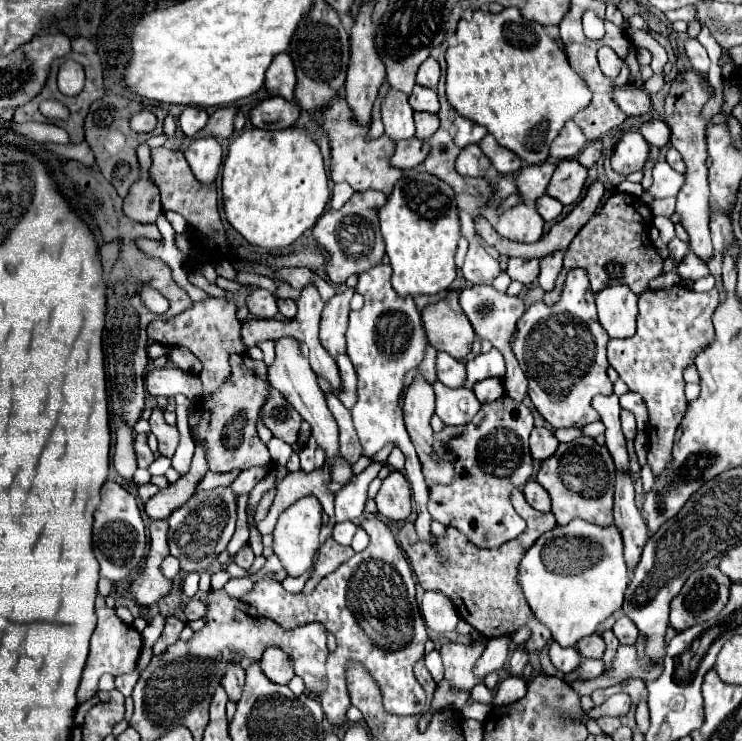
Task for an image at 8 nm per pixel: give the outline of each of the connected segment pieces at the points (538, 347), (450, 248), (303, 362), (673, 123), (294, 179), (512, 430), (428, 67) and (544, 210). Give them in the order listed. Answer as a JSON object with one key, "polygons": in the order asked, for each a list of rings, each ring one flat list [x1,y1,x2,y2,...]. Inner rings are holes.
{"polygons":[[[572,269,568,273,558,303,532,303,518,319,514,355,528,377,528,395,534,407,552,427,584,427,600,419,592,407,592,399,600,393,612,393,612,383,606,375,608,339,606,329,596,317,594,293,584,269]],[[416,167,410,171,404,171,400,181,396,183,394,191,388,197,388,205,384,205,378,211,380,217,380,229,382,237,386,241,386,255,390,257,390,265,394,269,392,273,392,287,400,297,406,295,436,295,440,291,448,291,452,281,456,279,456,245,460,239,460,221,458,221,458,207,456,197,450,185,440,181,434,175,424,173,424,169]],[[278,339,276,341,276,361,268,367,268,377,270,377,272,387,278,389,286,397,286,401,300,413,300,417,306,423,310,423,312,435,314,435,318,447,326,453,326,461,330,463,332,481,336,481,340,485,346,485,348,481,352,481,354,479,352,467,350,467,350,463,346,459,340,457,340,451,338,451,338,447,340,447,338,445,338,425,336,425,328,405,326,405,322,389,318,387,318,377,312,371,308,359,302,357,296,339]],[[694,71,680,73,684,83,672,83,670,93,666,97,666,123,672,133,672,147,676,147,686,163,686,173,684,173,684,185,678,193,678,203,676,203,676,213,680,215,680,223,690,235,690,249,704,261,712,257,712,241,710,241,710,227,708,227,708,169,706,169,706,137,704,137,704,121,700,119,702,105,708,101,710,91,708,85,702,81,702,77]],[[296,125,276,131,258,129,258,127,242,131,232,141,228,149,228,157,222,167,222,199,224,199,226,219,238,233,242,233,246,241,268,249,288,247,318,221,330,199,328,177,320,147,314,143,308,129]],[[508,395,500,397,498,401,482,405,478,415,466,423,466,425,446,425,440,433,434,433,434,453,440,459,446,459,454,465,454,479,448,485,432,485,430,487,430,499,428,499,428,511,434,521,458,529,470,543,482,549,494,549,500,547,506,541,516,539,524,529,526,521,514,511,510,503,510,491,516,487,522,487,532,471,534,471,534,461,528,451,528,437,530,431,534,429,534,417,530,409,524,403,512,401]],[[428,57,428,59,418,67,416,81,418,81,418,85,424,85,424,87,430,87,430,89,436,89,438,79,440,79,440,65,438,65,436,59]],[[548,193,536,201,536,211,542,215,544,221,554,221,562,213,562,209,564,209,564,205,558,199,550,197]]]}

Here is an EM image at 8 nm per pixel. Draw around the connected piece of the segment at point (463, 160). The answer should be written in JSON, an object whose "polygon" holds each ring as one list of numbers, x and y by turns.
{"polygon":[[468,145,468,147,460,149,460,155,456,159,456,171,460,175,484,177,488,169,490,169,490,161,478,145]]}

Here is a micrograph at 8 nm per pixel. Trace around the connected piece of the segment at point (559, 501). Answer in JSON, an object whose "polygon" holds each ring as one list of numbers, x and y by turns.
{"polygon":[[578,437,572,443,560,443,556,453,542,461,536,481,548,491,558,525,566,525,576,517,600,527,612,525,616,467,606,445,598,445,596,439]]}

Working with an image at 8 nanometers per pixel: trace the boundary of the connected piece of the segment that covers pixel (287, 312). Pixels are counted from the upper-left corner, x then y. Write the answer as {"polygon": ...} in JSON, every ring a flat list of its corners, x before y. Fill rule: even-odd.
{"polygon":[[278,299,278,309,286,319,294,319,294,315,298,311,298,307,296,307,296,303,292,299]]}

